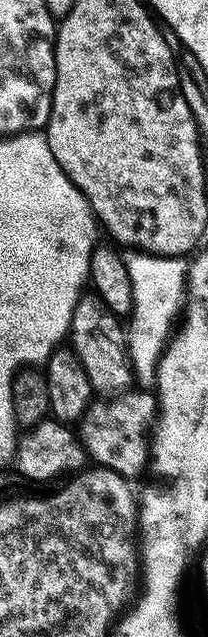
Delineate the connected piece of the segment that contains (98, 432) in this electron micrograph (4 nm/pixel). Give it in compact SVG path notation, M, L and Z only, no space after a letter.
M128 388L110 396L99 396L91 402L77 423L79 441L88 459L96 466L104 466L121 477L135 480L149 462L149 431L157 416L157 398L150 389Z

